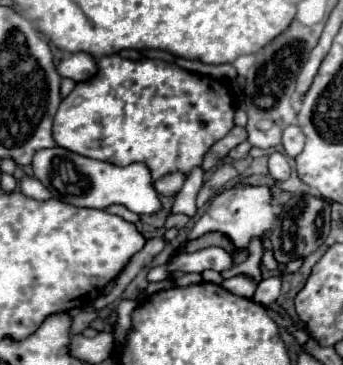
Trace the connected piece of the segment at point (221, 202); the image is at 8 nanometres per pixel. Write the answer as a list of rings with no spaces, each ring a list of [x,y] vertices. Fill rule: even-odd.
[[[235,186],[229,190],[223,190],[217,194],[207,208],[207,212],[197,220],[197,224],[187,234],[187,240],[195,240],[197,236],[203,236],[205,232],[223,232],[233,240],[237,248],[247,248],[249,240],[253,236],[263,236],[267,230],[271,230],[275,222],[275,216],[271,212],[271,192],[265,186]]]

